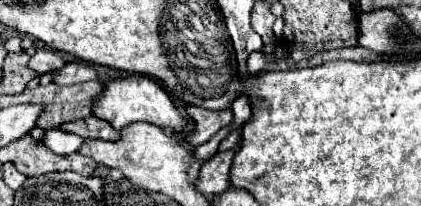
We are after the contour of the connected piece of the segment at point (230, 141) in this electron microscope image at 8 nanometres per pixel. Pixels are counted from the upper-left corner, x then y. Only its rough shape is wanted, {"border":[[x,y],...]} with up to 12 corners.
{"border":[[241,127],[233,130],[219,145],[218,152],[230,150],[241,139]]}

